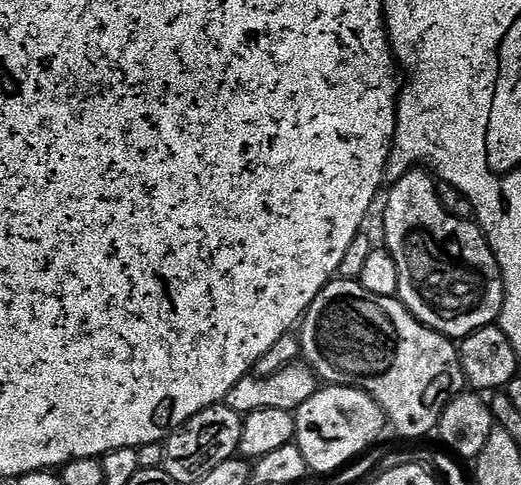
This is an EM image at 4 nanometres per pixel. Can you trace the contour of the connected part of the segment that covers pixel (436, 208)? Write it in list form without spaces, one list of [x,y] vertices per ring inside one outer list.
[[[414,168],[390,185],[393,187],[385,202],[383,246],[391,252],[395,268],[399,268],[396,297],[423,325],[439,331],[450,340],[460,340],[479,328],[494,325],[500,319],[505,303],[505,282],[501,279],[497,257],[493,255],[481,227],[476,221],[447,212],[441,202],[438,183],[433,181],[434,175],[428,169]]]

